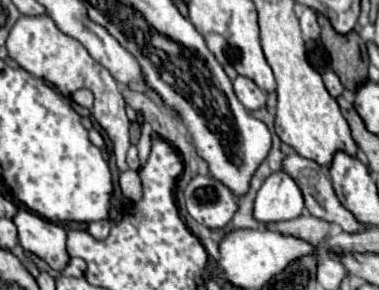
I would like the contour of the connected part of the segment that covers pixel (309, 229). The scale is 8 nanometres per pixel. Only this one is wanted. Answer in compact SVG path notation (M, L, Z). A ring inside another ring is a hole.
M300 216L288 222L276 222L276 224L268 224L266 230L276 230L284 236L296 236L304 242L308 242L310 246L318 246L320 242L326 240L326 234L330 230L328 222L314 218L314 216Z

